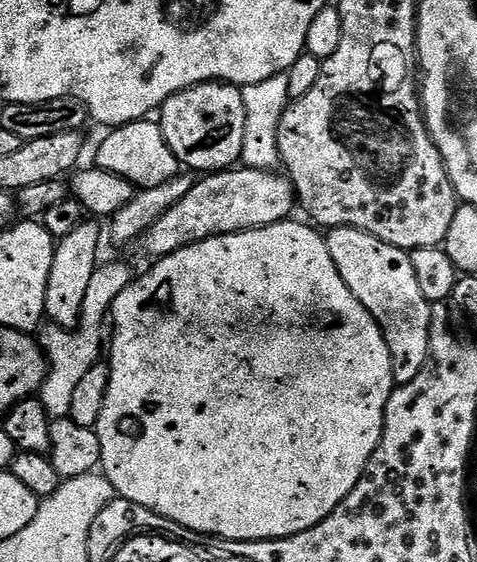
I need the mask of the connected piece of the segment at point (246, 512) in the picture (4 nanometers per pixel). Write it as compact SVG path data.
M287 220L271 226L259 226L256 230L242 230L238 234L221 234L166 254L153 263L154 267L147 274L142 274L139 278L137 275L131 281L130 286L124 288L116 296L114 305L109 310L109 321L111 323L114 321L114 339L111 342L109 339L108 342L110 387L106 393L104 408L100 412L100 420L96 427L102 453L101 473L105 474L106 479L112 484L117 497L127 498L132 504L140 504L151 510L153 514L159 514L162 518L172 520L196 534L206 534L211 538L225 538L228 542L269 542L275 538L290 538L293 534L299 534L320 524L320 520L327 518L342 503L344 496L348 496L348 492L352 492L352 488L356 488L356 484L362 479L363 472L366 471L368 460L374 455L382 439L386 405L392 392L396 389L394 361L390 355L386 337L382 334L378 321L368 312L368 308L364 308L364 304L360 304L360 300L356 300L356 296L352 296L348 284L344 284L344 280L340 280L340 272L336 272L336 264L332 264L332 252L328 252L325 237L313 225L307 224L305 221L302 221L303 223L294 221Z

